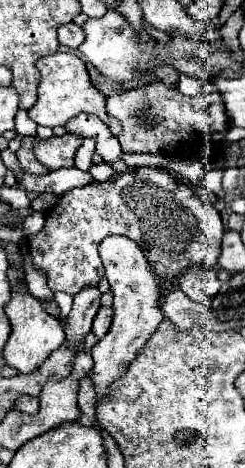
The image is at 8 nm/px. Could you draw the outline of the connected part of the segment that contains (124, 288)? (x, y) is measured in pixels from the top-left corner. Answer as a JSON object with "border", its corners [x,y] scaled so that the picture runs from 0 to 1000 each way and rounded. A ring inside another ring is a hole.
{"border":[[[433,504],[408,517],[408,551],[433,573],[433,594],[465,624],[465,684],[441,714],[376,744],[384,786],[367,795],[384,812],[392,846],[416,850],[441,825],[514,795],[514,782],[555,765],[563,748],[629,714],[645,692],[669,684],[653,641],[661,641],[661,598],[629,585],[604,551],[580,543],[571,526],[514,504]]]}

